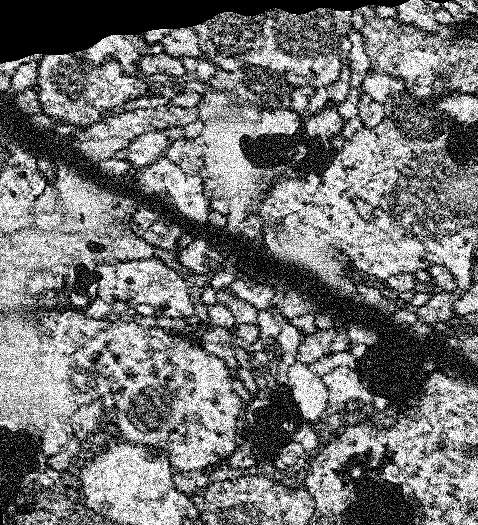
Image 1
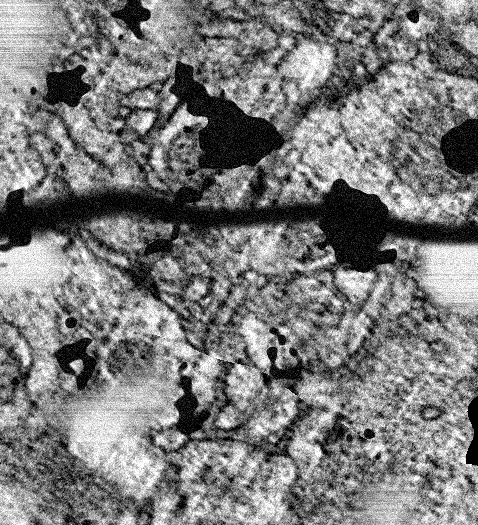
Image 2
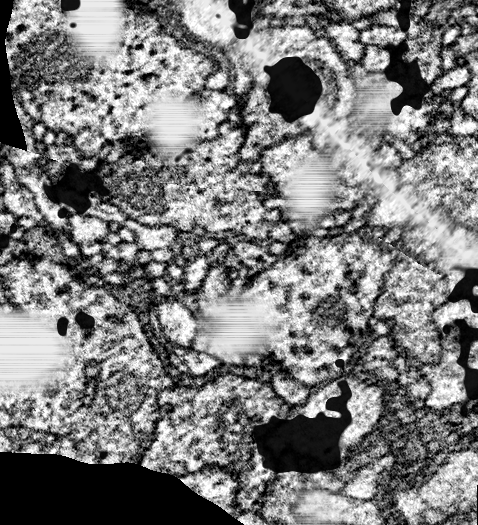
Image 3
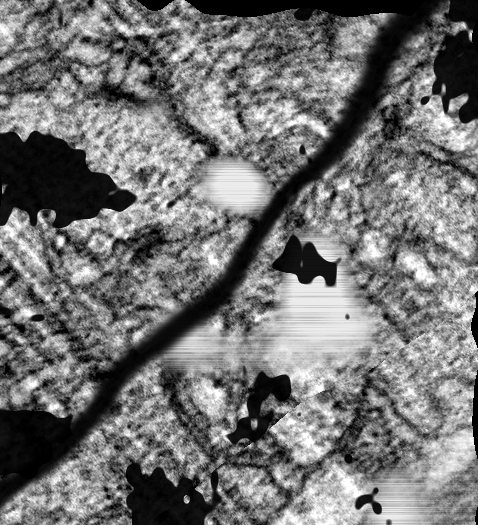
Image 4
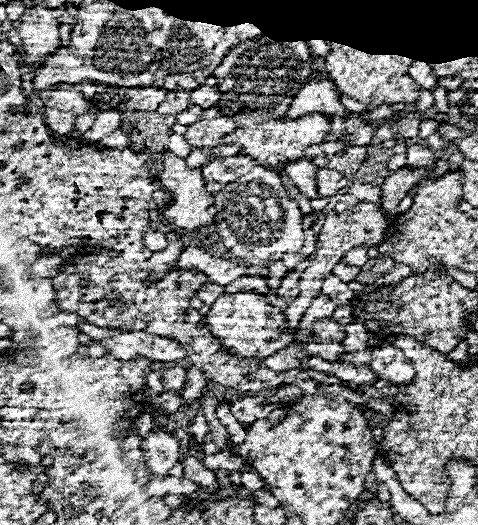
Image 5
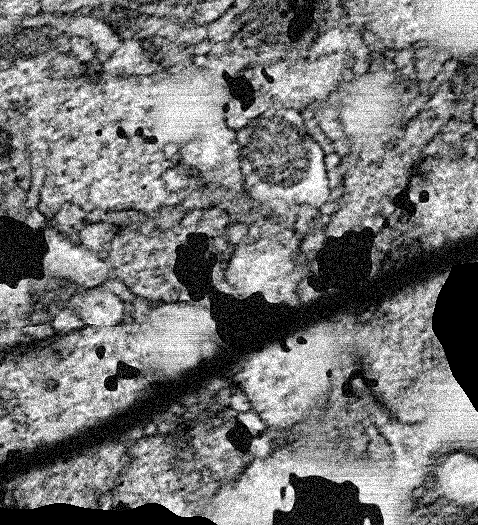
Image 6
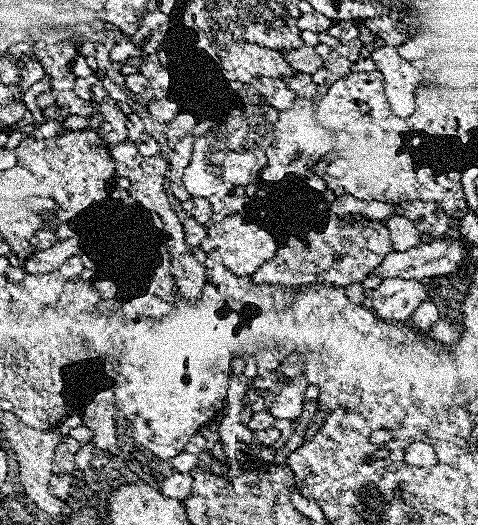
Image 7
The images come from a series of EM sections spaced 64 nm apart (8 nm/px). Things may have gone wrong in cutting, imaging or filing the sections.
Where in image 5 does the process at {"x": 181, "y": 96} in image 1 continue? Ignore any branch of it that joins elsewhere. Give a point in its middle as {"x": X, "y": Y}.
{"x": 191, "y": 115}

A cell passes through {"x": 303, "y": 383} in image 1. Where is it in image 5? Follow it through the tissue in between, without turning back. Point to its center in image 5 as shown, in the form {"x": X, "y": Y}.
{"x": 174, "y": 379}

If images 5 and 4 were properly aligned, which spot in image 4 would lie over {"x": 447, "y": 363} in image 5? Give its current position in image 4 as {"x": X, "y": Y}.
{"x": 474, "y": 267}

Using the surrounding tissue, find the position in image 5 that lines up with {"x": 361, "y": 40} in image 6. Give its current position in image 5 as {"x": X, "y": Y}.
{"x": 338, "y": 104}

